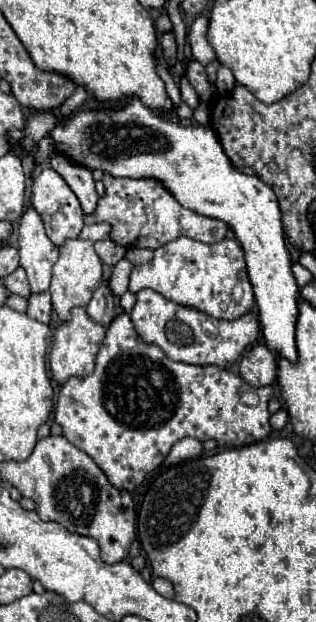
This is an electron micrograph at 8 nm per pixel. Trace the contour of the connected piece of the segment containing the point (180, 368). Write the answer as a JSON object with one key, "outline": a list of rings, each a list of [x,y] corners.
{"outline":[[[120,313],[106,331],[106,339],[96,357],[94,373],[84,379],[70,377],[60,387],[54,421],[62,427],[62,435],[66,435],[72,445],[96,461],[96,465],[106,473],[114,487],[134,491],[144,481],[144,477],[162,463],[162,457],[168,455],[170,447],[186,435],[200,441],[216,439],[220,445],[230,445],[230,441],[246,441],[246,437],[258,437],[258,441],[268,437],[272,433],[268,411],[272,387],[256,389],[260,395],[258,407],[242,405],[240,393],[244,387],[250,389],[238,375],[226,369],[214,365],[200,367],[188,363],[172,363],[162,349],[144,343],[138,337],[130,317]]]}

